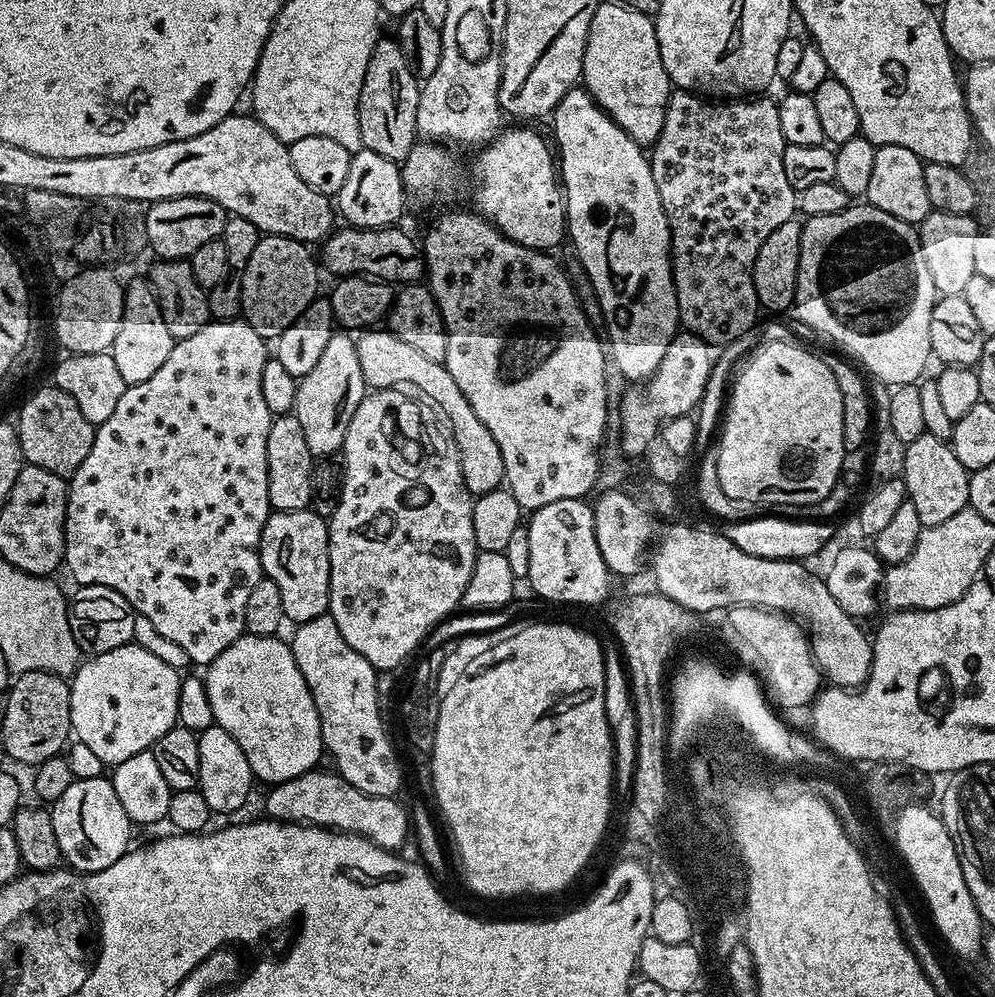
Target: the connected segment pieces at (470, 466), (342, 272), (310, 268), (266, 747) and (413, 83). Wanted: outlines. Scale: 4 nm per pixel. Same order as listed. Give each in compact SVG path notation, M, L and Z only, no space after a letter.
M364 330L355 337L358 366L362 366L365 385L375 390L413 384L416 388L425 388L426 391L432 392L431 403L439 409L442 416L444 411L443 419L446 424L448 419L447 427L450 429L450 435L456 439L464 484L468 487L468 493L475 498L501 487L505 483L505 478L498 442L494 442L494 434L490 434L490 430L486 430L486 426L478 422L478 414L474 414L474 406L470 406L470 402L466 402L466 394L458 390L458 382L450 378L443 364L430 362L430 358L424 357L419 350L414 350L414 346L402 342L402 338L398 338L393 332L376 331L380 330Z
M400 226L391 228L343 227L337 227L322 244L322 249L324 248L322 264L325 269L328 267L333 272L333 277L366 276L403 286L419 281L425 275L421 245L417 241L415 244L400 229Z
M261 235L250 262L239 273L242 316L259 336L280 336L300 315L310 302L317 299L320 288L318 260L312 257L313 249L301 240L289 236Z
M243 635L238 637L234 642L230 642L230 646L226 646L226 650L222 650L222 654L218 654L218 658L214 658L212 663L207 665L206 671L203 673L202 679L206 686L206 694L210 698L210 710L215 727L226 730L226 734L230 734L238 742L240 752L246 754L246 762L248 763L249 773L253 777L256 776L260 780L265 780L268 786L275 786L293 780L301 776L303 772L313 771L317 767L316 764L320 760L320 752L325 751L324 736L320 732L320 719L318 718L318 710L314 706L314 698L308 689L306 678L302 678L302 670L298 670L298 662L292 653L291 643L287 639L280 640L279 635L274 636L250 636Z
M395 39L377 40L366 66L366 78L362 82L362 94L358 98L358 126L364 147L390 158L403 162L417 143L416 119L421 85L406 62L399 43Z

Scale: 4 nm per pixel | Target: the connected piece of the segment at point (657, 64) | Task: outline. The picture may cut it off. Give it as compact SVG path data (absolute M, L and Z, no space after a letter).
M597 3L594 18L590 22L588 44L584 48L583 87L592 95L593 100L612 121L634 142L642 146L655 144L658 134L662 134L662 122L666 122L668 97L674 91L674 85L662 66L662 54L656 37L656 21L651 15L639 12L636 8L627 8L624 4Z

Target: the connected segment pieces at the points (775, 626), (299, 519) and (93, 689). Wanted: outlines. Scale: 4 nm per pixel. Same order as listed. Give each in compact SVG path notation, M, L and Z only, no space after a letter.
M737 604L727 609L725 616L728 617L724 620L724 640L729 650L745 669L762 677L771 699L784 708L811 705L821 691L822 673L812 658L812 645L805 629L791 615L755 608L752 604Z
M303 508L293 512L273 511L268 517L260 539L260 566L263 575L278 586L282 593L285 621L293 625L305 624L328 612L330 598L330 554L328 553L328 520L316 512Z
M135 642L118 646L118 650L106 650L97 656L88 656L70 677L70 722L75 739L79 743L90 746L90 751L98 754L98 758L102 758L102 762L106 766L121 764L126 762L126 758L134 758L134 754L149 751L158 742L158 738L162 738L162 734L166 734L166 730L177 727L176 715L178 714L181 679L181 673L177 669L166 666L166 662L162 662L162 658L154 658L154 654L150 654L150 650L146 650L141 644Z

